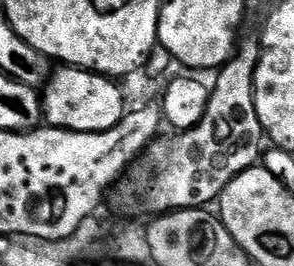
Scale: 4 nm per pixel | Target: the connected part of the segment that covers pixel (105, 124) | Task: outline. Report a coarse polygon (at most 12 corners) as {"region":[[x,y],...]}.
{"region":[[60,65],[42,87],[48,127],[101,133],[128,113],[114,78]]}

